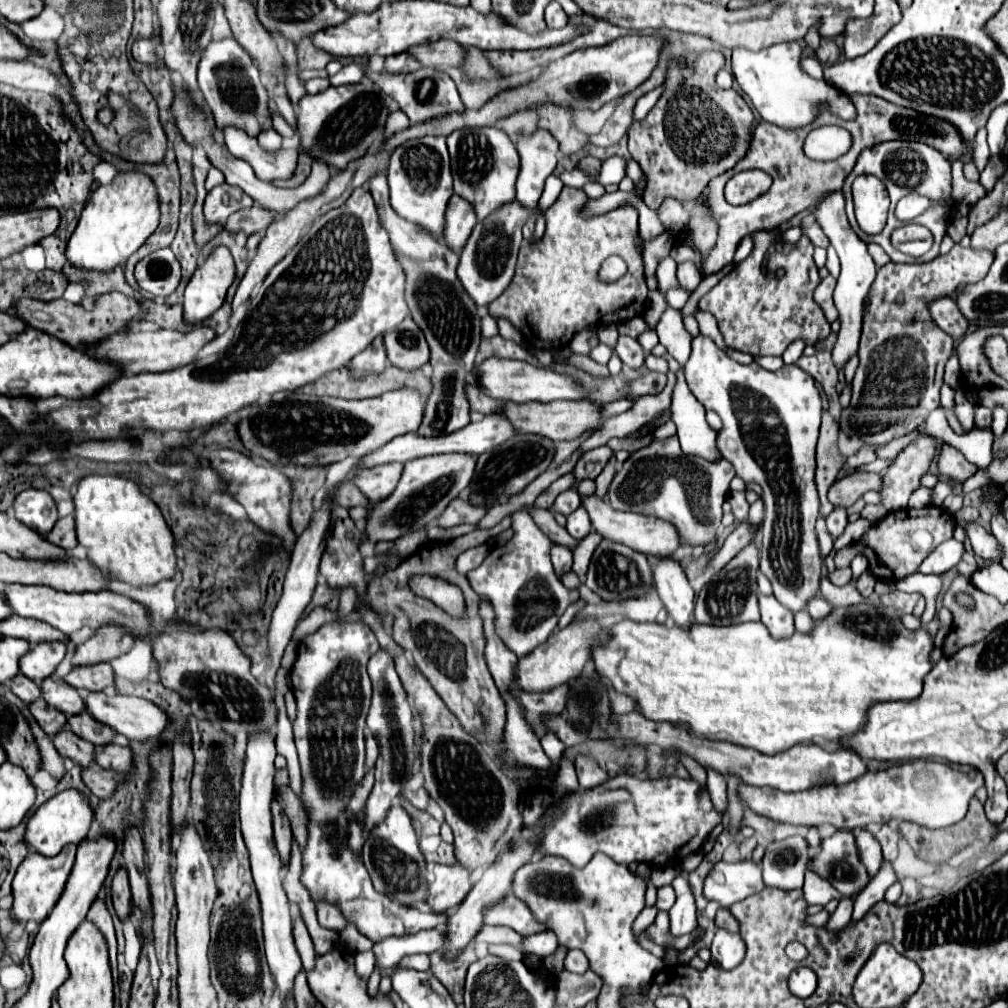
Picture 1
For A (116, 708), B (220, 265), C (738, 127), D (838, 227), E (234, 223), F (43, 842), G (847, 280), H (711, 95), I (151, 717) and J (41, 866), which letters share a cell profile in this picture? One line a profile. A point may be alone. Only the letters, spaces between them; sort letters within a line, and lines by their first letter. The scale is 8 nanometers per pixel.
A I
B
C H
D G
E
F
J

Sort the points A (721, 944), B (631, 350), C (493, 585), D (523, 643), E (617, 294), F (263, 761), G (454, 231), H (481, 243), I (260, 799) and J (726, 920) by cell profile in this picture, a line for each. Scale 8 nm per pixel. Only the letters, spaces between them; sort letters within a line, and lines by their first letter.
A
B
C D
E
F I
G
H
J

